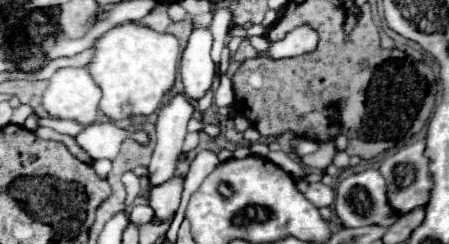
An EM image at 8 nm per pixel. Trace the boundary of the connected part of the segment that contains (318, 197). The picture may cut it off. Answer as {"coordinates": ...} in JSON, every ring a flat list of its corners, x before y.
{"coordinates":[[309,183,305,197,315,205,315,207,329,207,335,201,335,191,323,183]]}

